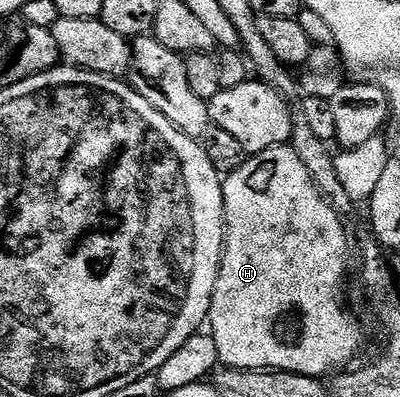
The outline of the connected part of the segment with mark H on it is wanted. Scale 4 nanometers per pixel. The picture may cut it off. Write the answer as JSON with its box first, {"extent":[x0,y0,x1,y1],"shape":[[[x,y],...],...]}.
{"extent":[207,146,365,378],"shape":[[[291,146],[252,153],[243,166],[224,177],[223,187],[225,251],[221,253],[221,269],[207,321],[220,363],[226,368],[263,368],[318,378],[324,377],[324,372],[344,369],[360,350],[365,332],[345,309],[349,236],[337,217],[338,209],[321,195]]]}

